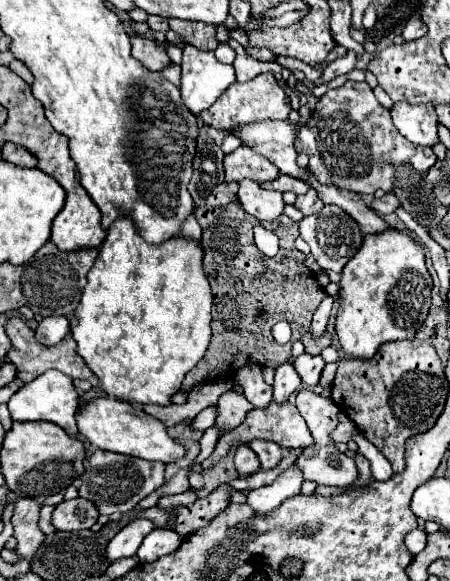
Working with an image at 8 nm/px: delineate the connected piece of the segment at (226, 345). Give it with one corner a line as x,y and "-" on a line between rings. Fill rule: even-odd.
230,202
228,206
220,206
220,208
210,208
210,206
202,206
196,208
194,218
200,222
204,234
202,234
202,246
204,246
204,274
212,286
212,294
214,294
214,308
212,308
212,340
210,346
206,350
206,356
202,358
202,362
198,362
196,368
192,368
192,372
186,374
184,378
184,386
182,390
190,390
194,384
202,382
202,380
216,380
216,378
232,378
234,370
244,366
248,360
260,364
260,366
270,366
270,368
278,368
280,364
284,364
284,360
290,354
290,342
280,346
278,342
274,342
272,336
272,324
276,324
278,320
286,320
292,326
292,338
302,340
306,346
308,354
320,354
326,346
330,346
330,340
306,340
304,336
298,334
298,328
308,328
312,322
312,314
318,308
318,304
324,300
324,290
320,288
314,272
310,272
304,266
304,254
300,250
296,250
294,240
298,238
298,222
294,222
292,218
288,218
286,214
282,214
278,220
274,222
260,222
260,226
270,228
278,234
280,238
280,252
274,258
264,256
256,244
254,244
254,232
252,228
258,226
256,218
252,218
240,204

